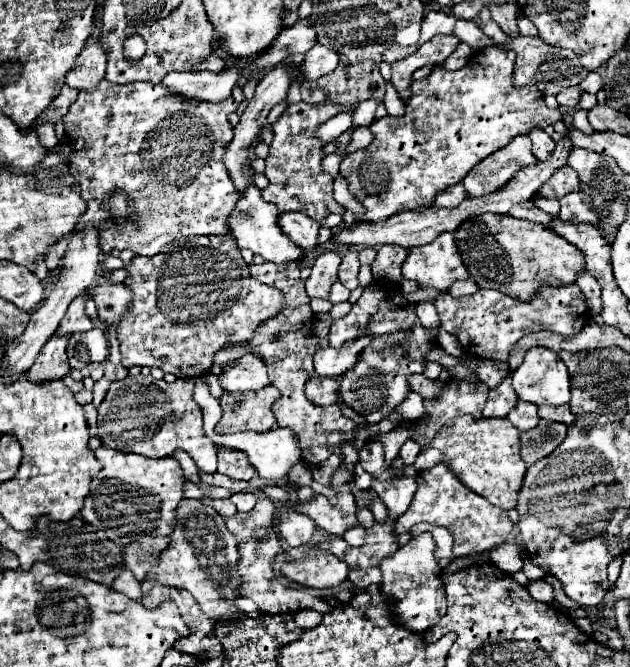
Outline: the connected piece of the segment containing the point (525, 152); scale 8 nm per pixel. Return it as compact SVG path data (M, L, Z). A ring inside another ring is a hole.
M526 134L516 136L508 146L496 150L496 154L490 154L488 158L484 158L484 162L478 162L466 174L466 178L462 180L466 188L466 196L484 198L500 190L500 186L504 186L504 182L508 182L508 178L512 178L516 170L534 166L536 162L538 160L530 152L528 136Z

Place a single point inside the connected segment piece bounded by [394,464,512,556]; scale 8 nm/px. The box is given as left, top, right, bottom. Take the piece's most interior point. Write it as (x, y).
(440, 499)

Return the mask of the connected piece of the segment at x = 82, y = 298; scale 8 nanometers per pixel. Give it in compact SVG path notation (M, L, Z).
M80 294L72 300L70 308L68 308L68 314L62 318L60 326L58 326L58 334L74 334L74 332L84 332L84 330L90 330L94 324L92 320L84 314L84 306L88 302L88 294Z

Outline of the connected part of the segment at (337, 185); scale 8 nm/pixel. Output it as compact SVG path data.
M334 180L334 198L352 214L360 214L360 204L356 204L356 200L352 198L352 194L348 192L348 188L344 186L344 180Z

